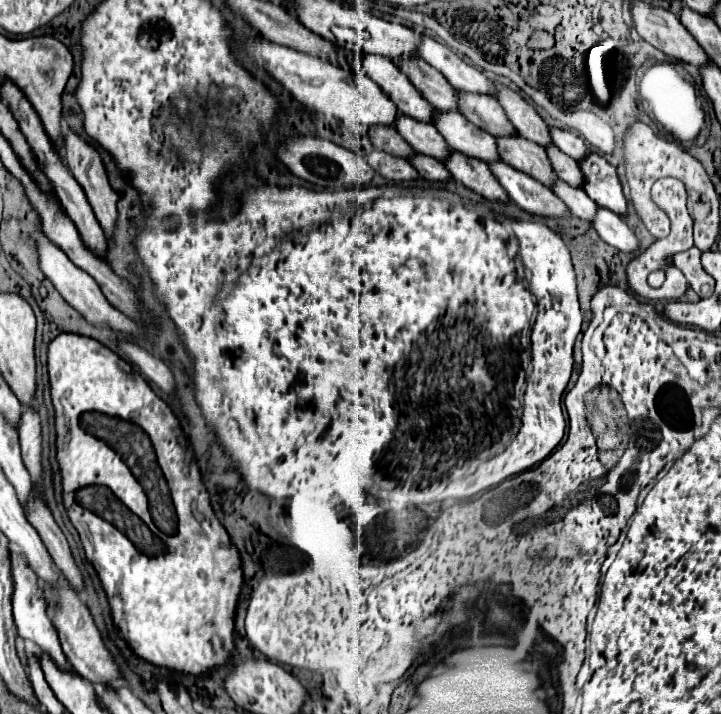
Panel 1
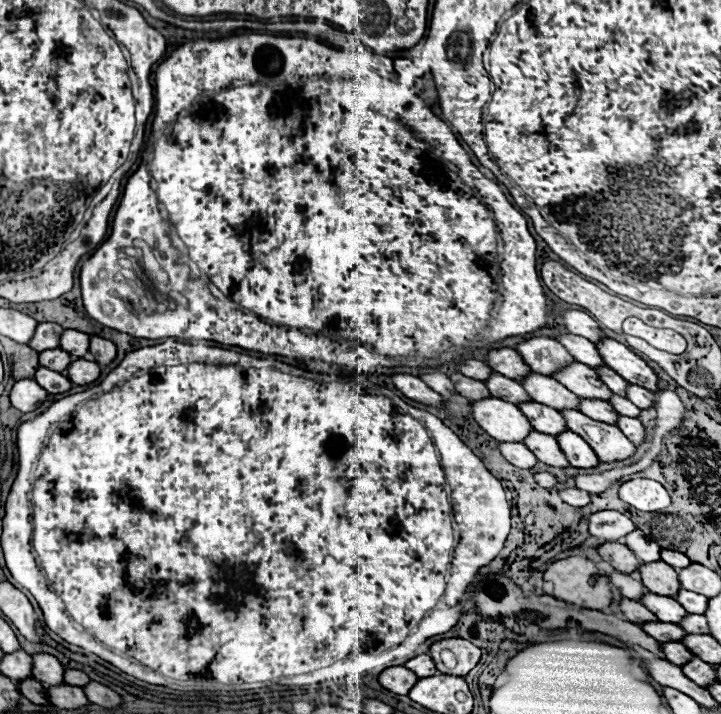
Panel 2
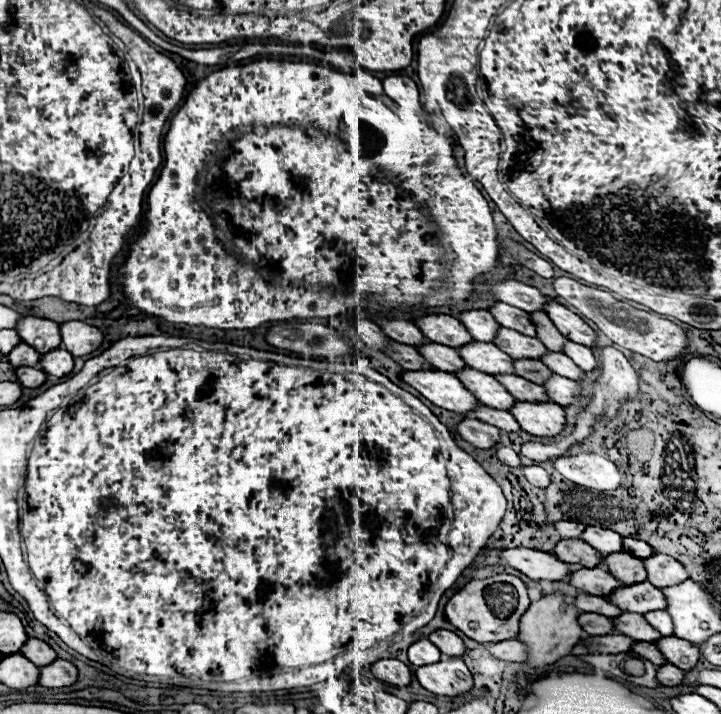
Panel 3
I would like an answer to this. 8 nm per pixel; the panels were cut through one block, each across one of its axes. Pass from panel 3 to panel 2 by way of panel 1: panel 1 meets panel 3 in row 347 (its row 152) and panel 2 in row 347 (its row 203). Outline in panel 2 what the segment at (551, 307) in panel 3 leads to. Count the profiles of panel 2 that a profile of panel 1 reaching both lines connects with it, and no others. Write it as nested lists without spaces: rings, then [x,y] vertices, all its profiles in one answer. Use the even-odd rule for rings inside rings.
[[[602,338],[596,344],[596,350],[600,352],[600,358],[608,368],[612,368],[616,374],[620,374],[626,382],[644,386],[646,390],[656,390],[656,374],[652,368],[636,356],[628,346],[612,340],[612,338]]]

